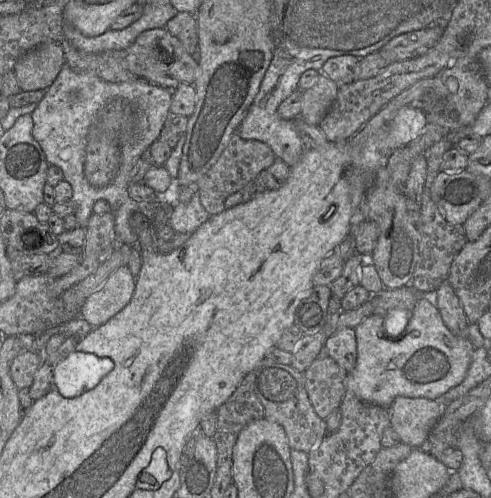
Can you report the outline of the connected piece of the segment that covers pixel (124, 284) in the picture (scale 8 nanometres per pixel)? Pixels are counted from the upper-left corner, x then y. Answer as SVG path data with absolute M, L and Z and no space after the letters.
M128 266L118 268L105 283L88 296L80 314L92 327L104 324L120 312L131 300L136 278Z

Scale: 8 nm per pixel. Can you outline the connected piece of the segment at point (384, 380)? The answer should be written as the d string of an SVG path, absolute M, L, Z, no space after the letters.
M420 296L405 330L397 339L385 333L385 316L372 314L355 328L357 361L353 371L345 375L346 391L364 402L388 409L398 396L439 400L450 389L460 385L466 377L475 348L467 337L456 336L446 327L430 296Z

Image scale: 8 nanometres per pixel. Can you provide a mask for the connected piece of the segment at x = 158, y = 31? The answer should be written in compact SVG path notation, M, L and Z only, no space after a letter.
M155 28L140 34L127 49L123 66L136 78L164 88L177 89L181 84L193 84L198 63L166 28Z

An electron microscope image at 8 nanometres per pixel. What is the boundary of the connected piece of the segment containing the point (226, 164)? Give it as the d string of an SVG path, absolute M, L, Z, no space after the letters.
M236 130L218 160L197 182L201 204L211 216L221 213L225 210L225 200L228 196L243 188L275 160L276 157L267 144L242 139Z

